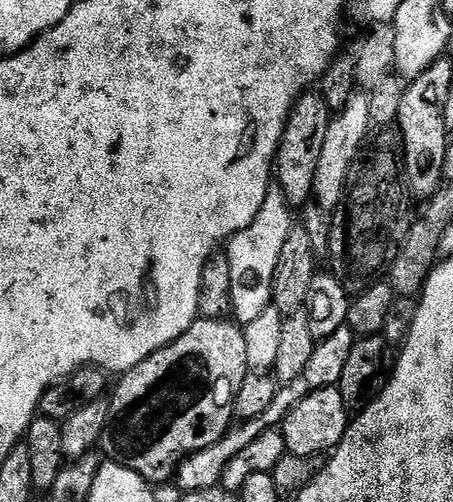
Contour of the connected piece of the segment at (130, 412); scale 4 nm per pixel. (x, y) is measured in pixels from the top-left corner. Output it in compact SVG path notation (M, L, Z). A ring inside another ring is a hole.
M197 318L186 334L119 377L120 385L110 396L108 425L102 441L103 455L113 464L134 470L134 474L153 486L167 485L187 456L206 450L206 446L214 446L218 438L227 434L234 423L238 390L242 390L242 382L249 374L243 327L228 318Z

